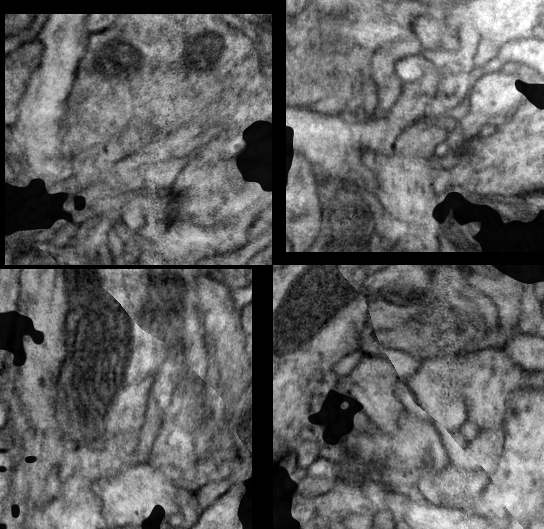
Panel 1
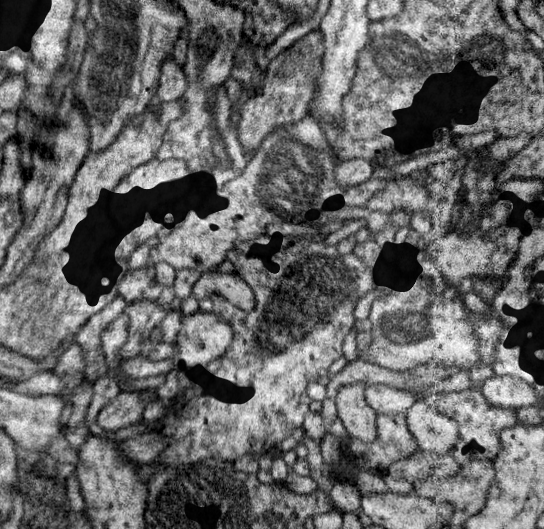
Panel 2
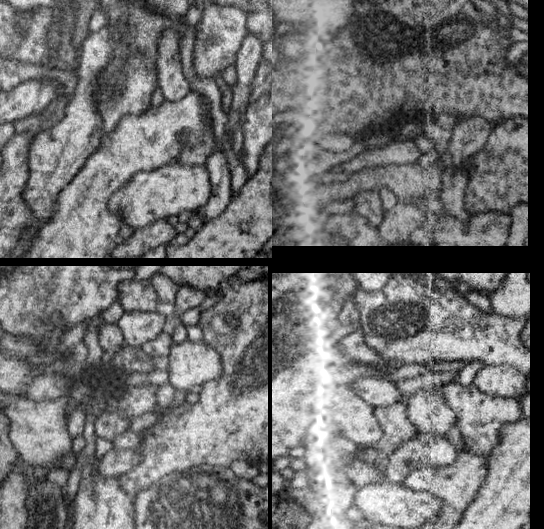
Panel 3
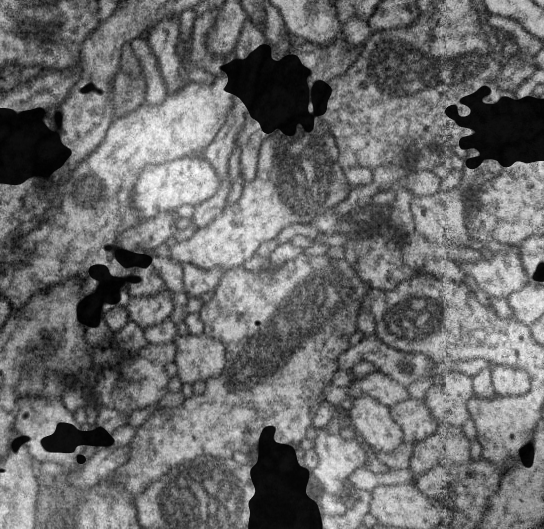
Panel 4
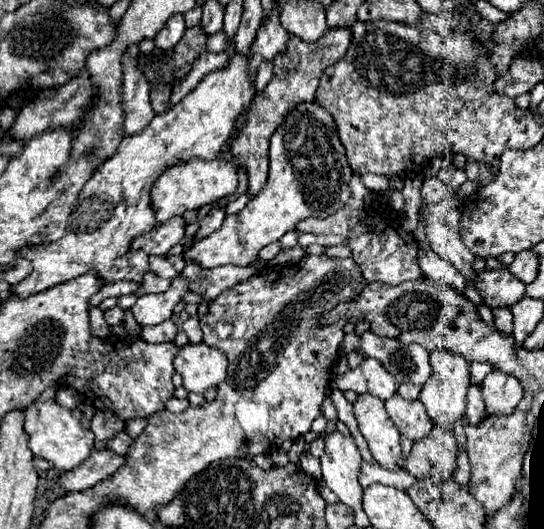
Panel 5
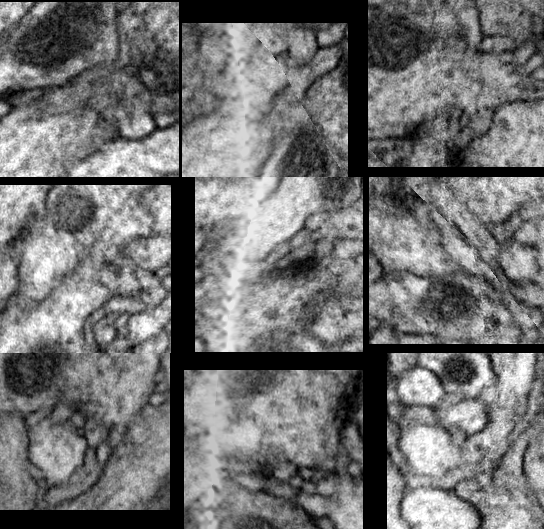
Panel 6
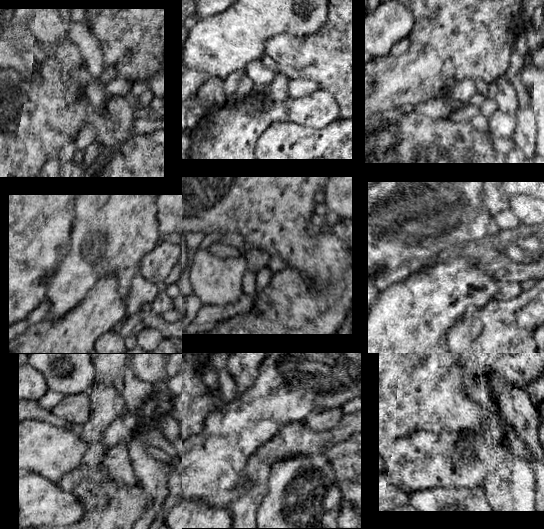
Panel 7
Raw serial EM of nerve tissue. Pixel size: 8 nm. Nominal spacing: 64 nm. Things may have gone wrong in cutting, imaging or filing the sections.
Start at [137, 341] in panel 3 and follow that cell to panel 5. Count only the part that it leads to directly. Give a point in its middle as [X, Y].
[152, 309]

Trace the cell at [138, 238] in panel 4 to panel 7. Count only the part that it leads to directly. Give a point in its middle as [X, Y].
[158, 264]

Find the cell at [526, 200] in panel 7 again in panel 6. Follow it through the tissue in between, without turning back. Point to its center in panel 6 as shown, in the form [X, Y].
[173, 35]

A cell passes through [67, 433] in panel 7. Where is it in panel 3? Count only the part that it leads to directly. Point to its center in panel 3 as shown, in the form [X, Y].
[358, 425]

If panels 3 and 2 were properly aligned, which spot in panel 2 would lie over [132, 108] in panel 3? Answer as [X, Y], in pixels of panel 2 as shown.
[130, 103]

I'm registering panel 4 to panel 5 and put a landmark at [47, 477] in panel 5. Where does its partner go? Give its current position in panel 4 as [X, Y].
[49, 483]

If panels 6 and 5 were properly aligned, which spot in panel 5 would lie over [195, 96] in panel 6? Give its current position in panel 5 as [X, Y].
[200, 56]

